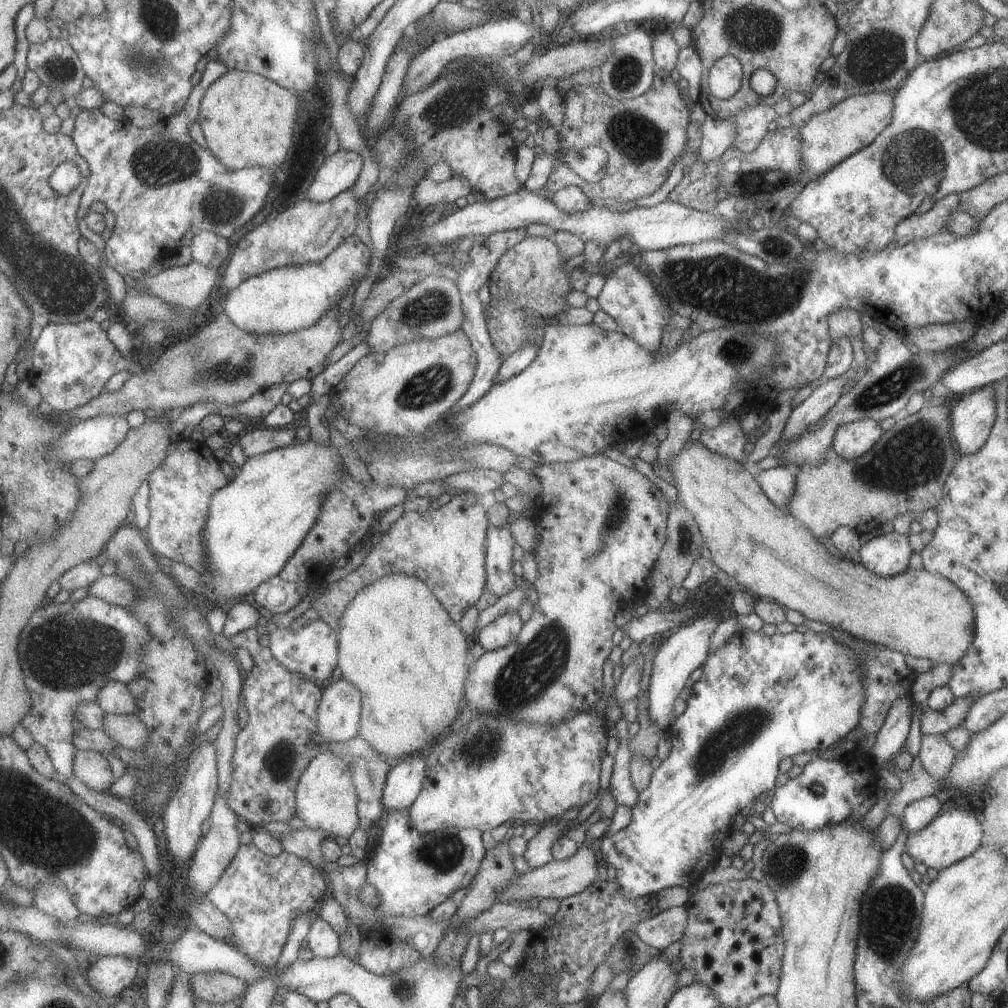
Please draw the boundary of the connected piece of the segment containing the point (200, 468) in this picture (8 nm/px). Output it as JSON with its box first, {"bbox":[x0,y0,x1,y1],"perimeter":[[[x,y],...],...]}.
{"bbox":[147,439,231,575],"perimeter":[[[183,439],[167,461],[151,476],[153,519],[147,530],[157,554],[183,562],[206,575],[211,572],[205,529],[209,523],[214,495],[231,482],[223,469],[223,461],[203,441]]]}

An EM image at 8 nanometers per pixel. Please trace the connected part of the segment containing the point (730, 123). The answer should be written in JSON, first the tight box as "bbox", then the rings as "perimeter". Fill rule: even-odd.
{"bbox":[698,117,737,164],"perimeter":[[[706,117],[698,158],[706,164],[711,160],[720,159],[725,150],[733,147],[736,134],[737,122],[734,117],[720,120]]]}

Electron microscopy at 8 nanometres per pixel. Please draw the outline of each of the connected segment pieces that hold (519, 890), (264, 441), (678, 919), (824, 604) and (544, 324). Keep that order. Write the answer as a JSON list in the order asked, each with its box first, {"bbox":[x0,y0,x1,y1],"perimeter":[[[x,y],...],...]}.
[{"bbox":[501,843,603,903],"perimeter":[[[582,843],[576,856],[573,856],[569,859],[564,859],[559,861],[558,859],[548,863],[547,865],[538,867],[534,870],[524,870],[524,874],[521,877],[518,877],[514,883],[511,884],[510,887],[504,891],[503,896],[501,897],[502,901],[514,902],[514,900],[518,900],[518,903],[521,900],[530,900],[530,898],[538,898],[542,900],[543,898],[558,898],[560,900],[570,898],[575,894],[582,892],[585,888],[588,888],[594,881],[598,880],[596,876],[598,876],[598,866],[603,863],[602,858],[600,858],[600,854],[597,851],[597,844],[593,843],[592,845]]]},{"bbox":[239,420,313,457],"perimeter":[[[309,420],[300,422],[287,429],[272,429],[268,426],[255,428],[239,440],[245,454],[250,457],[260,456],[276,449],[296,446],[313,436]]]},{"bbox":[634,905,688,952],"perimeter":[[[686,905],[661,910],[656,916],[639,922],[634,932],[646,943],[660,952],[673,942],[683,938],[688,924]]]},{"bbox":[668,439,974,665],"perimeter":[[[691,439],[686,440],[686,446],[672,460],[668,470],[672,470],[675,476],[675,487],[677,488],[679,499],[685,504],[685,507],[695,516],[695,521],[699,526],[702,538],[705,540],[713,556],[713,563],[720,569],[737,580],[742,586],[746,586],[748,592],[752,596],[760,599],[772,599],[774,602],[780,603],[786,609],[798,610],[807,620],[819,620],[824,624],[829,624],[832,628],[844,630],[851,636],[859,639],[867,640],[878,647],[886,647],[893,651],[901,652],[905,657],[908,655],[916,658],[928,658],[936,665],[946,663],[955,665],[964,653],[971,647],[974,636],[974,611],[969,600],[953,582],[936,573],[928,572],[926,569],[916,570],[908,569],[905,573],[893,577],[878,576],[871,570],[868,570],[862,563],[854,562],[850,559],[839,558],[838,555],[832,555],[826,547],[824,541],[818,540],[804,523],[789,514],[788,510],[777,507],[760,488],[755,475],[750,472],[747,465],[744,465],[734,458],[723,457],[717,453],[711,453],[704,448],[702,442],[695,444]]]},{"bbox":[486,236,574,358],"perimeter":[[[530,236],[502,257],[491,278],[492,303],[486,312],[492,338],[504,358],[511,358],[525,344],[543,345],[547,327],[573,307],[568,302],[574,290],[569,263],[572,260],[552,237]]]}]

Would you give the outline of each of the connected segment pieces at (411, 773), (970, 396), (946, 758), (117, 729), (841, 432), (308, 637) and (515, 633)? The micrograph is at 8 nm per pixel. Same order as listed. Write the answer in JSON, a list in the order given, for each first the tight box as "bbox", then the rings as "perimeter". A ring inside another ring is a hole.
[{"bbox":[384,754,428,811],"perimeter":[[[414,754],[394,763],[384,793],[390,811],[406,811],[420,798],[428,776],[427,755]]]},{"bbox":[951,385,996,455],"perimeter":[[[986,385],[964,395],[951,411],[951,434],[960,455],[973,455],[989,439],[996,420],[996,387]]]},{"bbox":[919,734,957,781],"perimeter":[[[925,734],[919,752],[922,764],[937,779],[944,781],[957,757],[957,750],[948,742],[945,734]]]},{"bbox":[105,713,150,751],"perimeter":[[[107,713],[105,723],[105,731],[125,748],[137,751],[150,742],[149,730],[136,713],[121,715]]]},{"bbox":[833,418,883,460],"perimeter":[[[865,418],[849,422],[836,429],[833,447],[841,457],[854,460],[868,452],[882,433],[883,430],[877,420]]]},{"bbox":[265,618,341,682],"perimeter":[[[323,618],[322,620],[311,622],[308,626],[304,626],[300,630],[293,630],[291,628],[278,628],[274,632],[272,632],[270,636],[267,636],[268,638],[265,639],[265,642],[268,643],[267,640],[270,640],[270,645],[274,654],[276,655],[276,658],[278,658],[278,660],[280,660],[282,664],[285,664],[290,670],[293,670],[295,673],[300,672],[307,678],[314,679],[318,682],[324,682],[325,680],[331,679],[332,676],[334,676],[334,672],[336,672],[336,670],[338,670],[339,668],[341,661],[341,636],[339,632],[333,626],[330,626],[330,624],[328,624]]]},{"bbox":[475,613,524,651],"perimeter":[[[508,613],[478,631],[475,638],[486,651],[498,651],[516,642],[523,634],[524,627],[524,620],[519,613]]]}]

